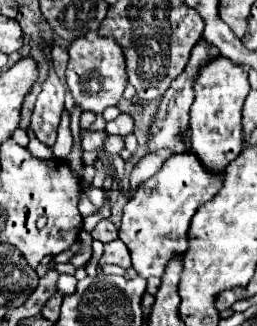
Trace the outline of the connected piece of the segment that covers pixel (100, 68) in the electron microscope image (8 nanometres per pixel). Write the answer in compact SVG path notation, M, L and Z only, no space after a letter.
M90 32L74 40L68 52L70 52L70 62L66 68L66 80L76 106L80 106L80 110L88 110L94 114L102 114L104 108L116 106L118 100L122 98L124 84L128 80L122 48L114 40L102 38L96 32Z

